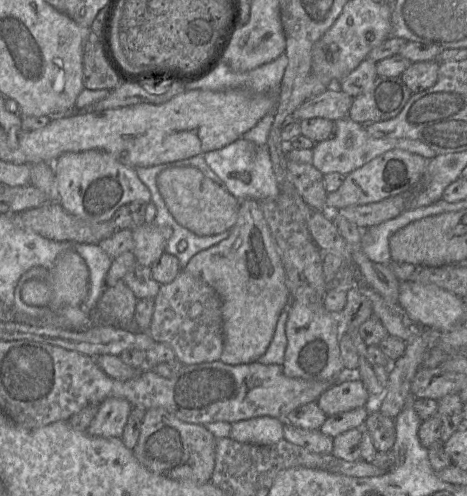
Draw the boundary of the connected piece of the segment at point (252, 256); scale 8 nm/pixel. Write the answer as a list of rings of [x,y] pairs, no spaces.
[[[251,198],[240,200],[237,222],[232,227],[229,237],[194,255],[181,271],[204,281],[221,297],[223,351],[219,360],[227,364],[257,361],[266,352],[272,340],[281,312],[291,302],[281,254],[258,201]]]

